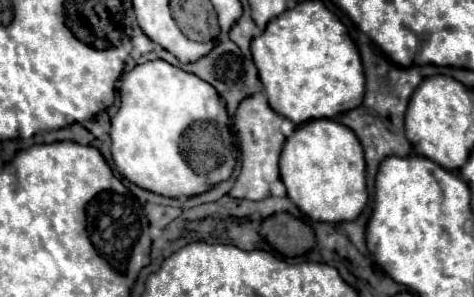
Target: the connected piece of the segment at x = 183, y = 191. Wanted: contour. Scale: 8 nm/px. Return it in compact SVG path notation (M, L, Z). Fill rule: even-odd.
M160 59L136 65L122 77L120 109L112 117L110 137L112 159L122 177L146 191L174 199L206 193L226 181L238 159L226 103L216 89L198 75Z

